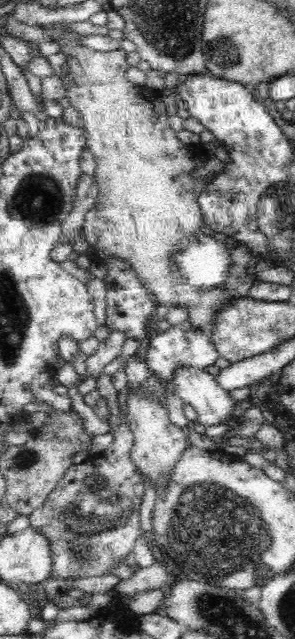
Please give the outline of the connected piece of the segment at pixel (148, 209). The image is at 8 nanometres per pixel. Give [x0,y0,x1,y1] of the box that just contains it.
[47,27,257,337]

